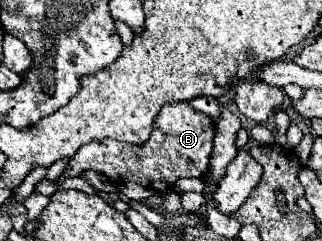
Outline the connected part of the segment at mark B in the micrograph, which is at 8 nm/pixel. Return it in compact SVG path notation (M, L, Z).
M171 103L159 111L153 123L153 133L147 143L131 145L113 139L91 141L73 155L73 159L65 167L65 173L77 177L83 171L93 169L109 177L113 183L117 183L119 177L123 183L133 181L137 185L147 187L149 181L149 185L155 191L167 191L181 177L203 177L209 171L213 137L215 137L215 123L209 115L191 109L187 103Z

